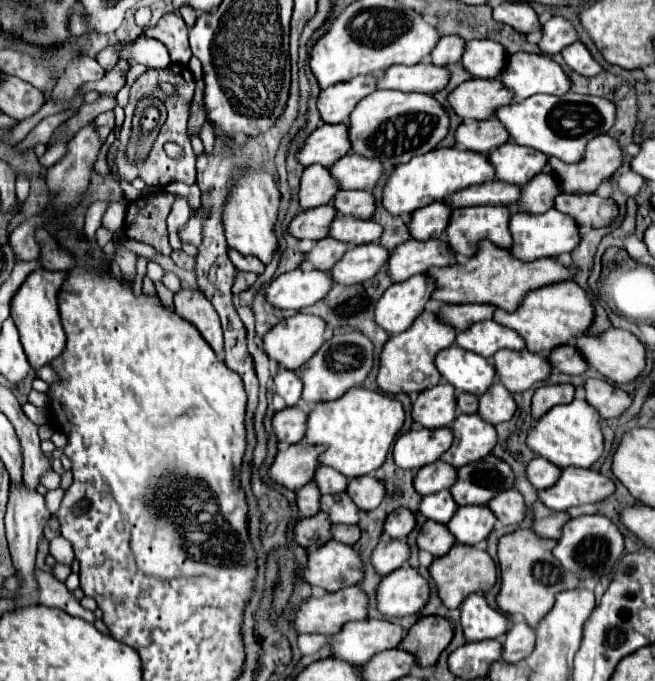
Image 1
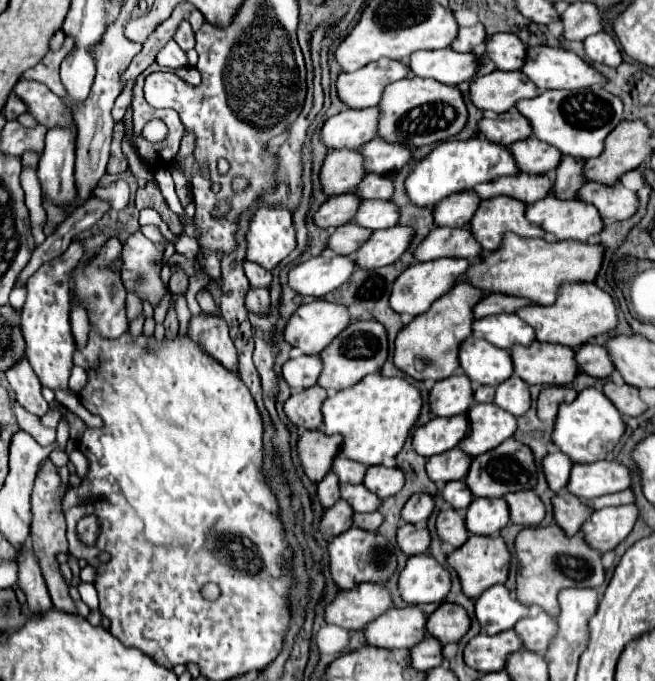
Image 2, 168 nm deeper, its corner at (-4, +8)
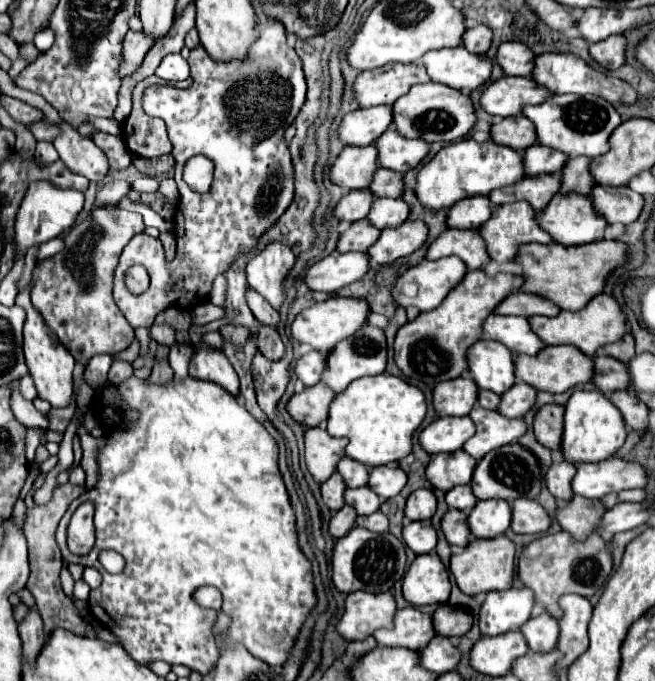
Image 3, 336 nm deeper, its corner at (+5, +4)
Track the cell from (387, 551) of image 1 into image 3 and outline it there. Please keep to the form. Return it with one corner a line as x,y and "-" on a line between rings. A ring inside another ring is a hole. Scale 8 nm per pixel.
410,521
408,525
404,525
402,537
404,537
406,545
418,555
434,551
434,547
438,543
436,529
430,525
430,521

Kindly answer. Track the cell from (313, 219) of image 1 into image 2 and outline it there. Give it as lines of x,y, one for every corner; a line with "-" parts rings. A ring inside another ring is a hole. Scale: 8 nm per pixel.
343,193
337,197
329,197
319,211
313,215
313,223
321,229
329,229
329,227
341,227
345,223
349,223
359,207
361,199
353,193

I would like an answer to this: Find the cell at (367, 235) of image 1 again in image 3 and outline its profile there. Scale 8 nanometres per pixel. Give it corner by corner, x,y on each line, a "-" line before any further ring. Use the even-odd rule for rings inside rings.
376,199
368,213
368,221
378,229
386,229
402,225
408,215
410,207
404,199

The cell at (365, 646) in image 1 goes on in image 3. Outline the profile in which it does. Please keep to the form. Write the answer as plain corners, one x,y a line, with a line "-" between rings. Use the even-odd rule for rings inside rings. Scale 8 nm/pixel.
406,607
406,609
396,611
394,627
378,629
374,633
378,645
408,647
414,651
422,651
434,635
436,635
436,631
434,631
432,617
424,615
416,607

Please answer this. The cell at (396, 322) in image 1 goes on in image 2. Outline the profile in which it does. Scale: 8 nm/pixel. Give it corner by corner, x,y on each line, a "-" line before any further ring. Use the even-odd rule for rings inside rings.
435,259
435,261
429,261
429,263
417,263
417,265
407,267
395,279
395,285
393,285
393,291
391,291
391,297
389,297
391,309
397,311
397,313
409,313
411,317
425,313
435,299
445,295
455,285
455,281
463,275
463,271
467,267
469,267
467,259

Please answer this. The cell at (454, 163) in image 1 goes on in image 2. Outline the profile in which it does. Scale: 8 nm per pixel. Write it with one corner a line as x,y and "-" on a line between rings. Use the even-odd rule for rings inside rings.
471,137
467,141
453,139
453,141
439,143
427,157
423,157
421,161
413,165
413,169
409,171
405,179
405,189
407,189
407,197
411,199
411,203
433,209
439,199
451,193
467,191
477,183
493,181
497,177
515,175
515,173
517,173
517,167
507,147
491,143
487,139
479,139
479,137

